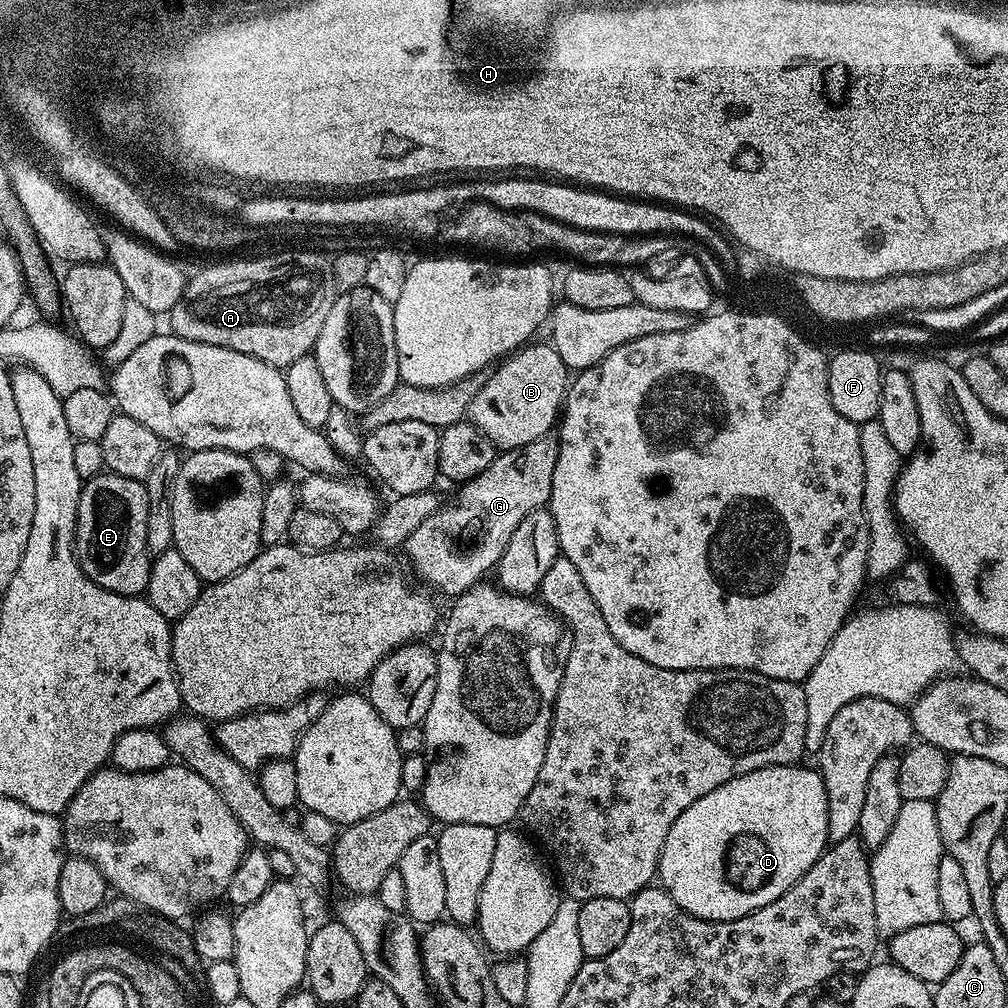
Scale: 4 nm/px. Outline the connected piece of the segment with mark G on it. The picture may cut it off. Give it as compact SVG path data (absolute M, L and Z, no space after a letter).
M549 434L534 442L526 442L526 446L521 448L501 451L490 462L490 466L482 470L482 474L472 480L463 481L459 485L460 501L457 504L445 503L434 514L430 514L430 518L426 518L426 522L422 522L422 526L418 526L418 530L414 530L414 534L410 534L408 541L403 544L403 551L408 551L407 563L414 569L415 575L420 575L425 580L425 585L433 584L449 598L469 592L475 584L481 583L487 577L484 575L497 567L522 520L532 511L543 509L551 501L554 466L558 466L559 449L559 439Z

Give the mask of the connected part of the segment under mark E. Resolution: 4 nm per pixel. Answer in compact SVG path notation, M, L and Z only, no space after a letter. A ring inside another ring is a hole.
M99 474L85 479L78 498L76 557L98 586L123 596L139 596L148 587L152 560L146 542L148 489L125 476Z

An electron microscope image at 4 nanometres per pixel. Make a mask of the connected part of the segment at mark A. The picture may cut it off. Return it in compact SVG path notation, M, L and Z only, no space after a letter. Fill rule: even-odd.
M276 252L273 256L260 256L257 260L230 260L234 258L224 258L221 264L212 264L209 268L204 268L201 272L191 273L190 279L187 281L187 284L184 288L184 294L179 300L179 302L172 308L170 313L170 319L172 319L172 328L171 331L175 335L181 336L184 340L189 340L190 342L198 342L199 344L213 344L214 346L222 346L226 350L234 350L238 354L246 354L250 358L258 358L262 362L266 362L270 366L279 368L281 370L287 370L294 362L298 362L298 358L309 355L315 349L316 343L318 342L318 334L322 334L322 322L326 322L326 314L330 314L330 306L334 306L336 297L338 295L338 289L336 287L336 275L332 269L333 261L331 259L327 260L320 252Z

